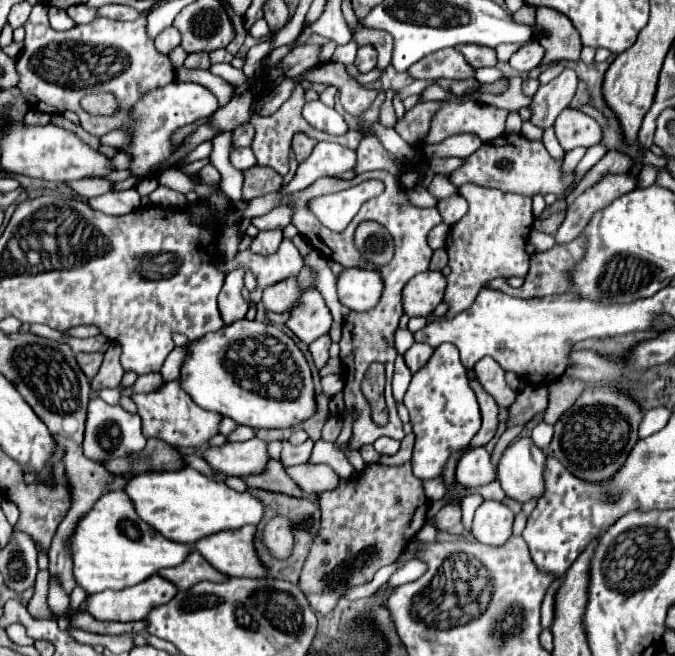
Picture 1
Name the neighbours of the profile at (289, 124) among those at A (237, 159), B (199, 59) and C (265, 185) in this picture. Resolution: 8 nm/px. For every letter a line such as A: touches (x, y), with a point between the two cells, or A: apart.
A: touches (254, 154)
B: apart
C: touches (272, 168)

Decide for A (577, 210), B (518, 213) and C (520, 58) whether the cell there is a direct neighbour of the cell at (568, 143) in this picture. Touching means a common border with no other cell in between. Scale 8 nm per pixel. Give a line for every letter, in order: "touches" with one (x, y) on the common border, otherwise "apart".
A: apart
B: apart
C: apart

